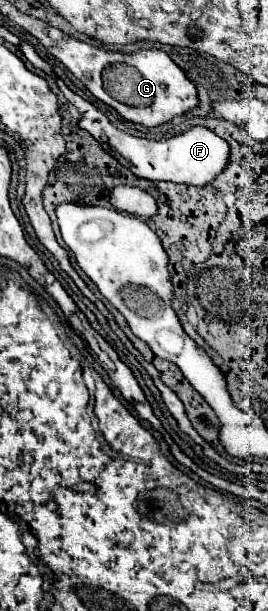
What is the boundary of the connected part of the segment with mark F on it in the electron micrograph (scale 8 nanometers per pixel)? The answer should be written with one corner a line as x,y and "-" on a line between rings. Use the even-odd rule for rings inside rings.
58,78
56,83
60,92
66,96
66,100
72,106
78,108
78,112
80,112
78,126
82,130
90,132
100,142
102,148
112,152
122,166
130,168
140,178
204,186
204,184
212,182
214,176
220,174
224,170
226,162
228,162
228,154
230,154
228,144
220,136
216,136
212,130
208,130
204,126
192,126
192,128
188,128
188,130
184,130
184,132
180,132
180,134
176,134
172,138
164,138
164,140
136,138
136,136
130,136
130,134
118,130
94,104
90,104
84,98
80,98
70,88
66,88
63,80

